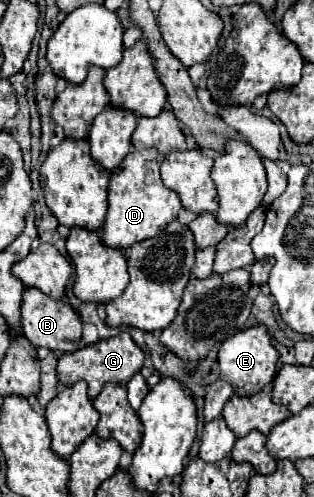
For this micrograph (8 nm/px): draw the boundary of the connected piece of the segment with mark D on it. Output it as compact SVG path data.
M155 148L133 150L119 168L111 172L109 180L109 210L103 224L103 242L111 248L129 248L135 242L141 242L153 232L159 232L169 220L177 216L181 200L177 192L169 190L159 174L159 154Z

